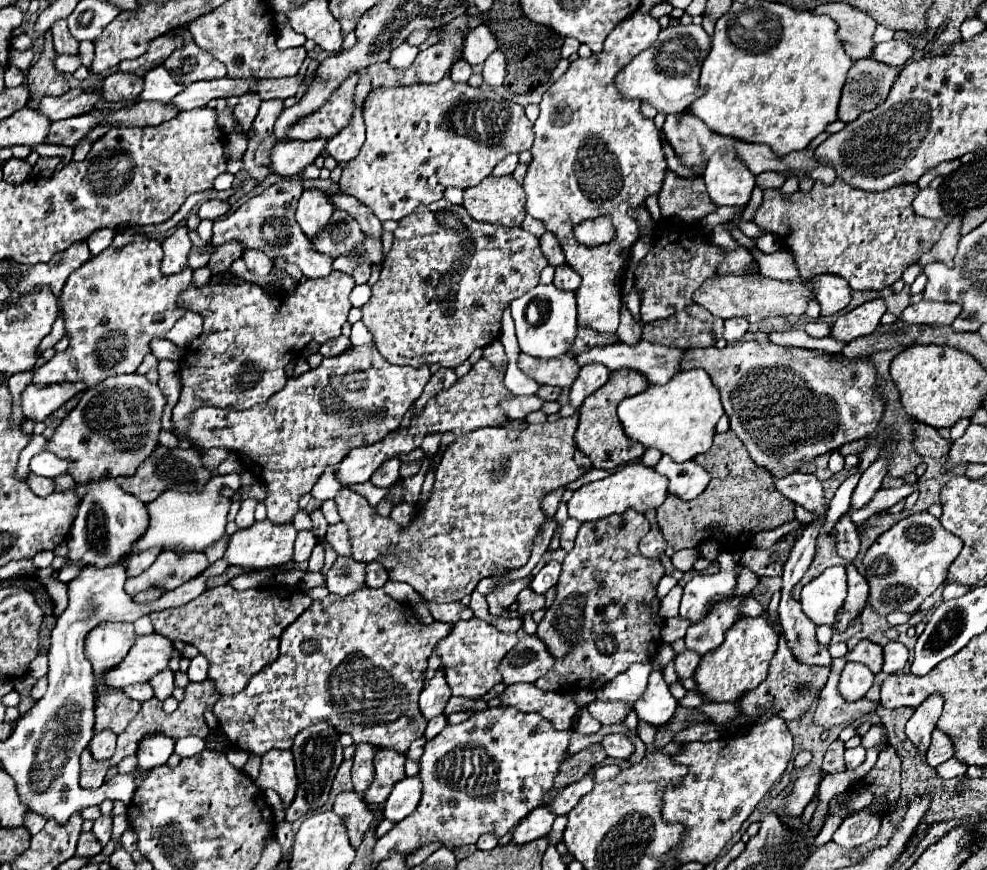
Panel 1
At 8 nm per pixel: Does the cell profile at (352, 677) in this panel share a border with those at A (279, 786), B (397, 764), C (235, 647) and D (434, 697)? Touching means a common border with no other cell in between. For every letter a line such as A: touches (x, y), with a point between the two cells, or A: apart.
A: touches (276, 748)
B: touches (391, 748)
C: touches (270, 662)
D: touches (418, 703)

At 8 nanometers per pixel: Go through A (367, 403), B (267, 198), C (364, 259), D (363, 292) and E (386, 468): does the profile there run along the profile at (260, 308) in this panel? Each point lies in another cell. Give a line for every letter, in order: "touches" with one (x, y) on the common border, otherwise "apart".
A: touches (233, 408)
B: touches (320, 277)
C: touches (346, 274)
D: touches (349, 295)
E: apart

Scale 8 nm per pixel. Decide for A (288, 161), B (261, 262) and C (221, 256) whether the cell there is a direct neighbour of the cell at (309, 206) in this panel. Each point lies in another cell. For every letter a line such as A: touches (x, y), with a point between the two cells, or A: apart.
A: apart
B: apart
C: apart

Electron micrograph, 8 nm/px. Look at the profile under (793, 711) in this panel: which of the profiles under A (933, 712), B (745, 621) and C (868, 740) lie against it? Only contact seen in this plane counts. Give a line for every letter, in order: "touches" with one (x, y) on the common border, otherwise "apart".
A: apart
B: touches (767, 673)
C: apart

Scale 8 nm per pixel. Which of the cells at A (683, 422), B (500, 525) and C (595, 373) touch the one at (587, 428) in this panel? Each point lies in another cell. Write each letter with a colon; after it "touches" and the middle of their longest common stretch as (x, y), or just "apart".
A: touches (621, 423)
B: touches (575, 431)
C: touches (595, 391)

